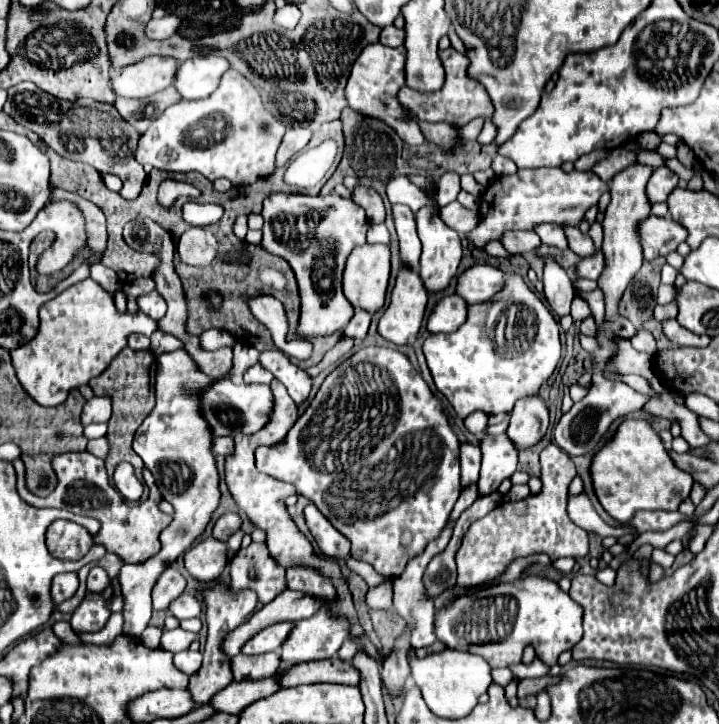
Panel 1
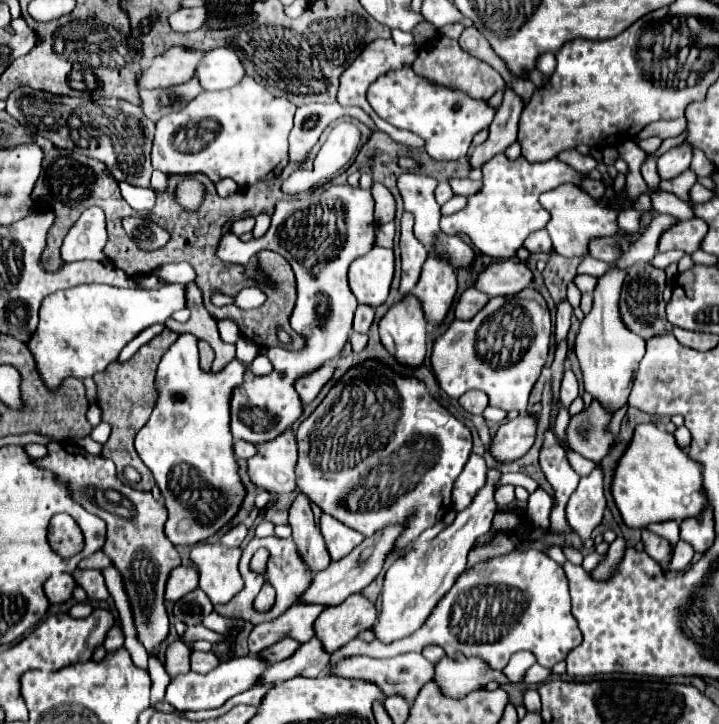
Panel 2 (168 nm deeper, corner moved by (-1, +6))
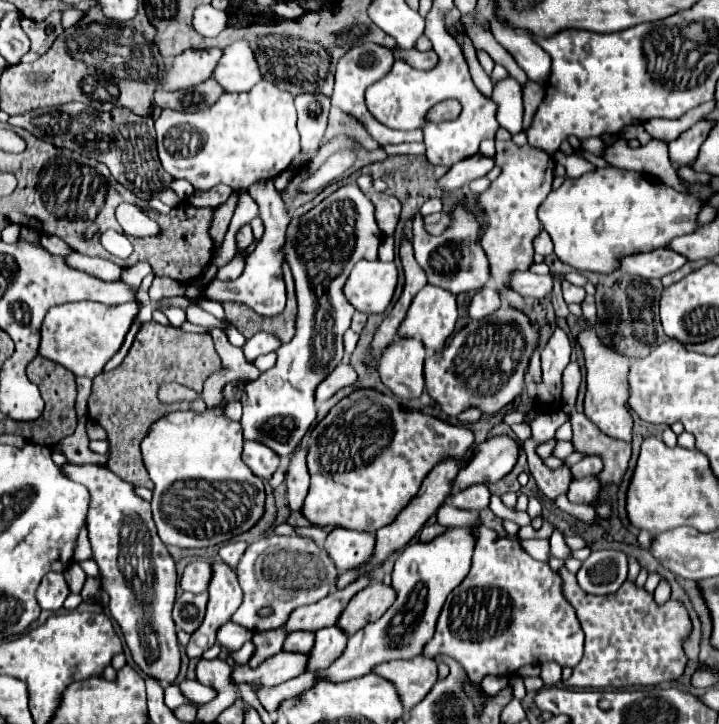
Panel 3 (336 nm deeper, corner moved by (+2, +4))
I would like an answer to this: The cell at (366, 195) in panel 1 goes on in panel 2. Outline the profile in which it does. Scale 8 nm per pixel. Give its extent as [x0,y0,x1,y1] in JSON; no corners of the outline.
[371,184,395,224]

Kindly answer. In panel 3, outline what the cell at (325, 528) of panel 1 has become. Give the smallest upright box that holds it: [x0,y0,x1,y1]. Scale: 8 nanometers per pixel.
[324,528,374,570]

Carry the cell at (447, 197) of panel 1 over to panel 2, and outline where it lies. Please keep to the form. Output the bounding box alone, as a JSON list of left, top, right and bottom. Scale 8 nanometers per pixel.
[435,182,453,204]

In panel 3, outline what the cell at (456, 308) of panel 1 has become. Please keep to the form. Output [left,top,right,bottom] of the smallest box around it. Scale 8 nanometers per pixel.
[468,288,500,320]

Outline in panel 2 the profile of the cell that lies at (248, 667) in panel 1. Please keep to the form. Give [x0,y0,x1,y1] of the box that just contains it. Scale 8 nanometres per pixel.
[261,638,301,662]

